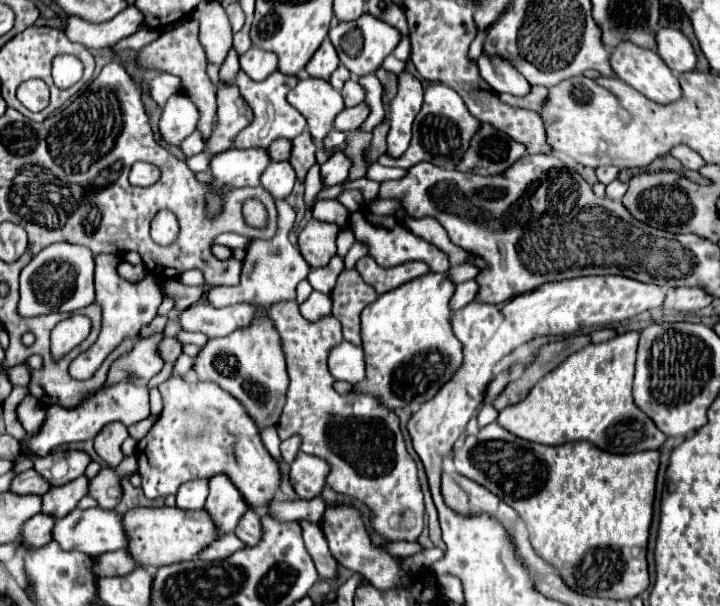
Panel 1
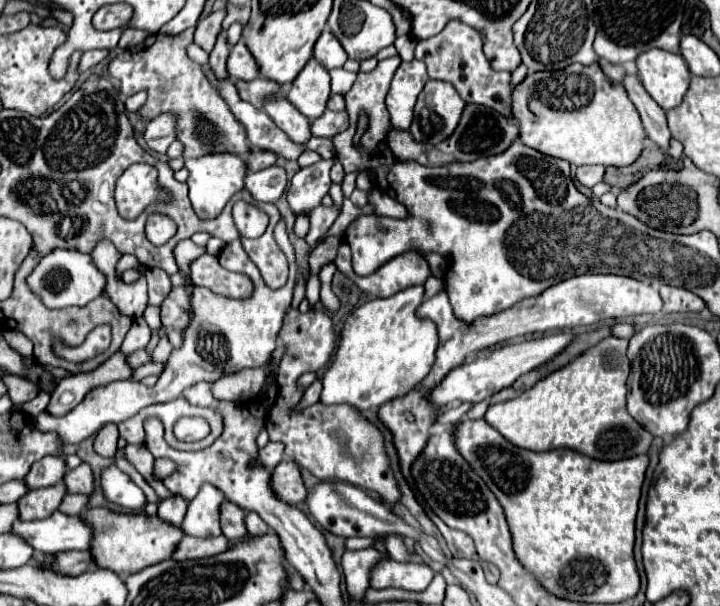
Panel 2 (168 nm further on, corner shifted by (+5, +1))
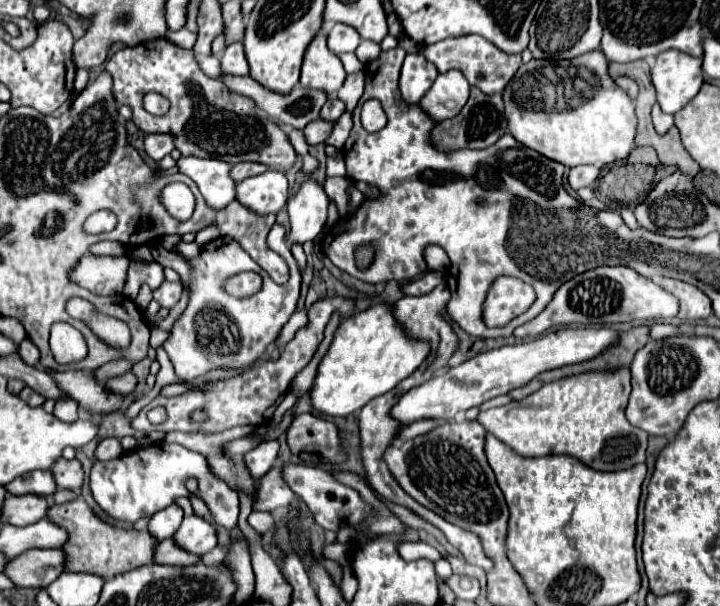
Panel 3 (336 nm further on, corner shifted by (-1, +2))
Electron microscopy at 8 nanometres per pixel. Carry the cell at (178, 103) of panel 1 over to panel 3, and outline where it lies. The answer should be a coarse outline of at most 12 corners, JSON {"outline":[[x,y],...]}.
{"outline":[[149,133],[145,149],[151,159],[161,161],[175,145],[165,133]]}

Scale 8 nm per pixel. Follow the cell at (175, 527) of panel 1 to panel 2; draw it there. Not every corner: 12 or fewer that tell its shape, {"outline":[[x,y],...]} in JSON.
{"outline":[[87,508],[97,568],[121,576],[171,558],[181,528]]}

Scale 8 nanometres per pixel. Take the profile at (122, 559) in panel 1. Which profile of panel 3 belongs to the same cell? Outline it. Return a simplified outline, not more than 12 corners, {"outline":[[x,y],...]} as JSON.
{"outline":[[31,549],[5,573],[17,587],[49,587],[67,571],[59,549]]}

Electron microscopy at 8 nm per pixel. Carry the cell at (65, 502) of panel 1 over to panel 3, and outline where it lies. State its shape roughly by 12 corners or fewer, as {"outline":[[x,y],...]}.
{"outline":[[9,495],[3,523],[31,525],[47,517],[39,495]]}

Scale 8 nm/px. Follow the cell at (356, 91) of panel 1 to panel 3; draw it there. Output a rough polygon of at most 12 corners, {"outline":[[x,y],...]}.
{"outline":[[331,97],[323,109],[321,119],[337,121],[345,113],[345,103]]}

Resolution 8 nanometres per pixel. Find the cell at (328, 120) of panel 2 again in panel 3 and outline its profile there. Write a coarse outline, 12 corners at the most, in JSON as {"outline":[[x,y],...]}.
{"outline":[[317,119],[303,133],[309,145],[325,143],[335,123]]}

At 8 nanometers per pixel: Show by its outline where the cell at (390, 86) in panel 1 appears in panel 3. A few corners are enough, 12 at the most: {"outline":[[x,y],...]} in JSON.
{"outline":[[361,41],[355,55],[363,65],[379,59],[381,47]]}

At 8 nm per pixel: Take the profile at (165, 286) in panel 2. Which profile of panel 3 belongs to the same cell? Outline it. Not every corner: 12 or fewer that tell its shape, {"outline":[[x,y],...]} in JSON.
{"outline":[[131,263],[123,295],[135,299],[141,283],[151,291],[165,281],[163,265]]}

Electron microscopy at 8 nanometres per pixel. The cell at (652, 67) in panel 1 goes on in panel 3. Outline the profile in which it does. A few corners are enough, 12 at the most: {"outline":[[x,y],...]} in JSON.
{"outline":[[657,55],[651,79],[663,113],[677,113],[703,83],[701,59]]}

